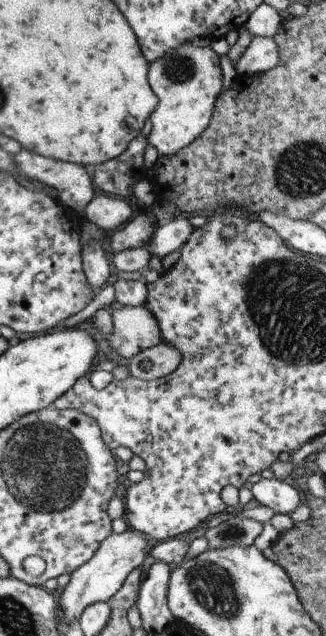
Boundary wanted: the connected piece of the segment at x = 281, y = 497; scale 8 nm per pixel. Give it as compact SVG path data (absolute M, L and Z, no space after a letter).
M274 477L257 480L251 485L250 491L261 506L271 508L274 513L287 515L299 504L297 490Z

